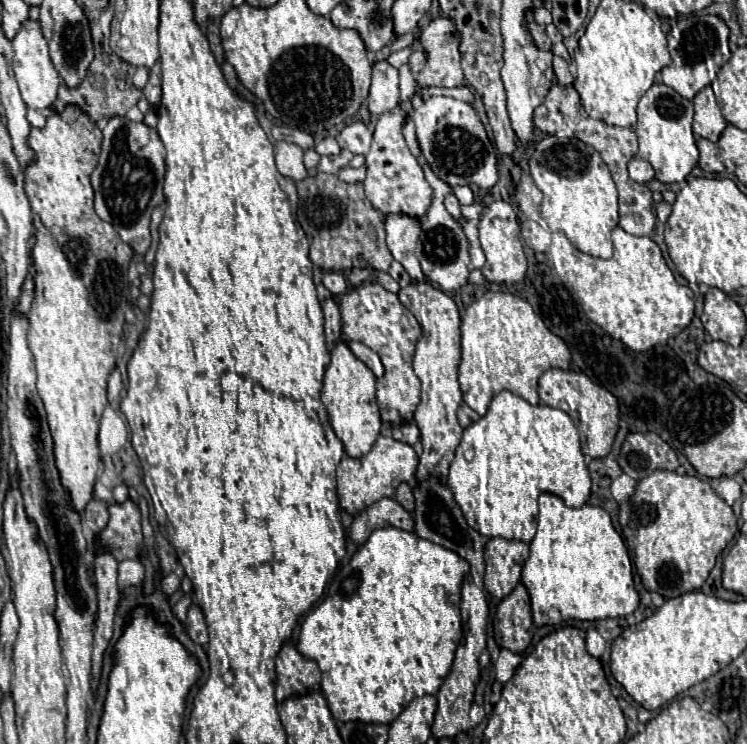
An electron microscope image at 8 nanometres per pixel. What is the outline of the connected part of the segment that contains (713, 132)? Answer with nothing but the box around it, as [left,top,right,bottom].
[692,87,726,141]

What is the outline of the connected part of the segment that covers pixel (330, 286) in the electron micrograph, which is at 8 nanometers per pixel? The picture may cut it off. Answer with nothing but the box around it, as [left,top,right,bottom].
[322,273,348,295]

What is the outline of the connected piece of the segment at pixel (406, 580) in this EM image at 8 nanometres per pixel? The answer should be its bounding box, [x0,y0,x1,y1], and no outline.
[298,527,468,723]

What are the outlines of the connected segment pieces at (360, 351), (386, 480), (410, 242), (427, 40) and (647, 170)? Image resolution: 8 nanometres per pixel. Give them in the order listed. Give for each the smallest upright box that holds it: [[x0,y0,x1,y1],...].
[[348,341,384,377],[338,435,418,515],[384,215,426,281],[416,17,464,87],[628,157,654,183]]

